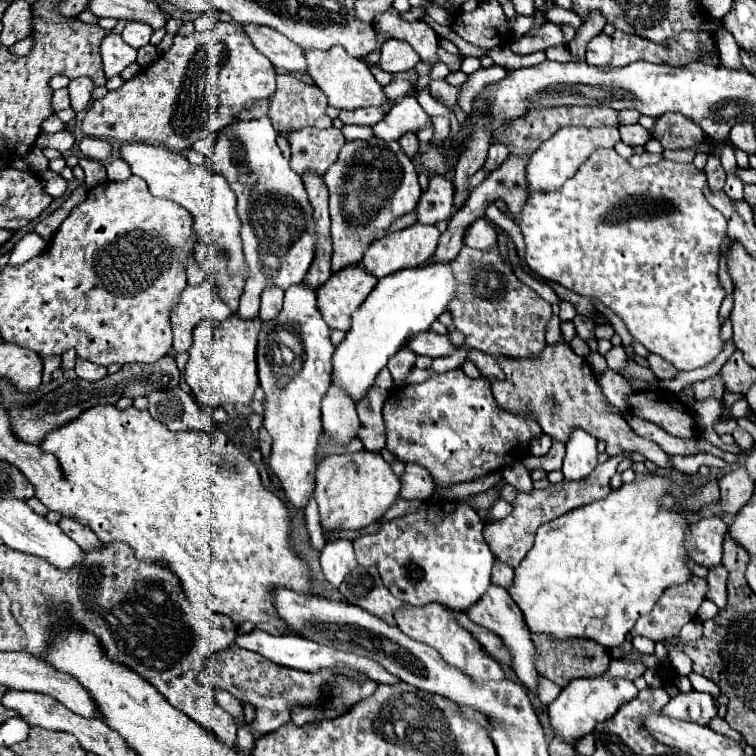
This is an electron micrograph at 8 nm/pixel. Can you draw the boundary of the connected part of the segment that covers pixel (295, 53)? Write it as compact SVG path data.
M246 24L244 32L248 34L256 50L262 52L274 64L274 68L288 72L306 70L308 64L304 62L304 48L292 44L292 40L288 40L286 36L280 36L276 30L268 26L256 26L256 24Z

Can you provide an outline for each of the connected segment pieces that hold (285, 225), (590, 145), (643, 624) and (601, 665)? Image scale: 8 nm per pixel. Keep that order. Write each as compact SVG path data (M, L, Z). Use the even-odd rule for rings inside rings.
M268 118L234 122L220 132L212 156L208 158L212 170L228 180L238 198L238 216L242 222L240 236L250 266L250 278L236 312L242 320L258 318L260 292L266 286L280 286L286 290L288 286L298 284L306 276L316 254L316 220L312 216L302 176L292 172L276 138L278 132Z
M566 126L560 128L552 138L548 138L530 158L526 174L528 174L528 192L536 190L556 190L570 176L576 174L580 164L596 150L596 148L612 148L620 140L616 126Z
M692 576L688 582L684 584L678 584L678 586L670 586L662 596L660 600L656 602L656 606L652 608L652 612L648 616L642 616L638 618L638 622L634 624L634 628L630 630L632 636L646 636L654 642L658 640L666 640L666 638L674 638L680 634L682 626L688 624L690 620L694 620L700 604L706 600L706 592L708 592L708 584L704 578L698 578L698 576Z
M532 634L532 640L536 644L536 650L540 654L540 662L538 662L538 670L552 682L556 682L558 686L566 686L570 680L574 678L592 678L592 676L600 676L606 672L612 656L608 652L608 648L604 648L602 644L596 644L594 640L588 638L568 638L568 640L556 640L554 636L548 634Z

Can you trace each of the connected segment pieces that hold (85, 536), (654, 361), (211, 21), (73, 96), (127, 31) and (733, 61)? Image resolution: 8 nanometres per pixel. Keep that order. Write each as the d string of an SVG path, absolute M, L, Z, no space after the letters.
M62 518L60 524L58 524L82 550L94 550L94 548L100 548L102 542L98 540L98 536L84 524L72 520L72 518Z
M650 354L650 356L648 356L648 362L650 362L650 370L652 370L660 380L672 380L672 378L678 376L678 370L676 370L670 362L666 362L664 358L660 358L660 356L656 356L656 354Z
M202 14L192 22L194 22L196 30L210 30L218 20L220 20L220 14Z
M88 76L84 78L76 78L68 84L68 90L70 90L70 102L72 102L72 108L76 112L82 112L88 102L90 102L90 94L94 90L94 84L92 80L88 80Z
M128 22L124 26L124 32L122 32L122 40L126 44L130 44L132 48L142 48L150 42L150 34L152 34L152 28L148 24L142 24L142 22Z
M718 28L718 32L716 32L716 44L718 44L718 50L720 50L722 66L732 68L732 70L734 68L744 68L742 60L740 60L740 46L736 44L734 36L726 28Z

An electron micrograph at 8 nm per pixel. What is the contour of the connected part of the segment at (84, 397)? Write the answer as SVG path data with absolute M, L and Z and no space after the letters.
M170 354L156 360L154 364L124 364L120 372L108 374L106 378L102 378L98 382L86 382L86 380L66 382L64 386L46 394L36 406L14 408L10 412L12 428L20 440L26 440L30 444L40 444L46 438L46 434L76 420L84 410L88 410L92 406L116 404L120 400L120 396L136 398L136 396L144 396L144 392L152 392L152 390L170 390L170 388L178 386L178 380L180 380L180 372L176 368L174 356L170 356Z

